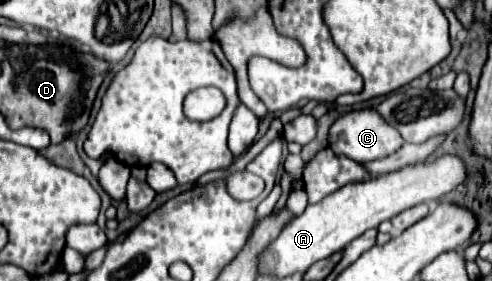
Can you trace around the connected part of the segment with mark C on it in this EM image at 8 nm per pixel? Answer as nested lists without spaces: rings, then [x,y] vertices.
[[[354,110],[348,112],[344,116],[340,116],[332,128],[330,128],[330,136],[328,136],[328,146],[334,152],[346,154],[348,158],[356,160],[356,162],[372,162],[378,158],[386,158],[394,152],[398,152],[404,144],[402,136],[396,132],[396,128],[384,124],[384,120],[380,120],[380,114],[376,110]]]

